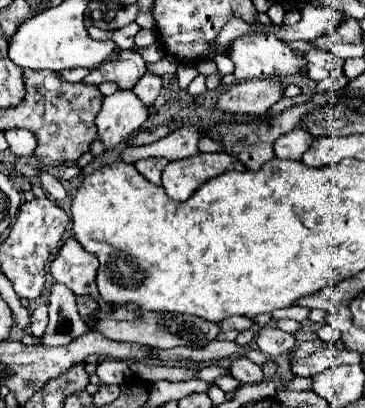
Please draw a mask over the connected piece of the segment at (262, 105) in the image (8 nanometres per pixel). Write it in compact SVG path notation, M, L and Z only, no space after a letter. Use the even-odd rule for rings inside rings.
M255 79L231 85L217 103L217 109L227 113L265 115L271 105L283 97L283 83L279 79Z

